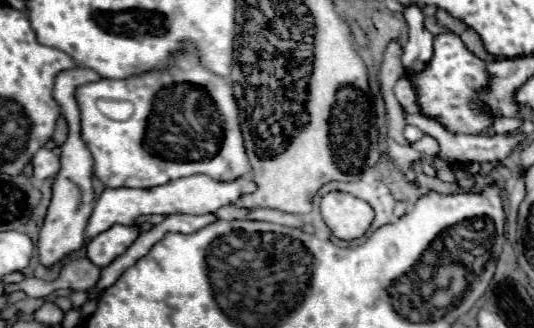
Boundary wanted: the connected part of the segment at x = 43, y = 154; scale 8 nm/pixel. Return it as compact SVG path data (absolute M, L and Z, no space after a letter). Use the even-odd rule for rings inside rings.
M40 148L32 158L32 166L34 166L34 178L38 180L52 178L56 176L56 172L60 172L60 158L52 150Z

